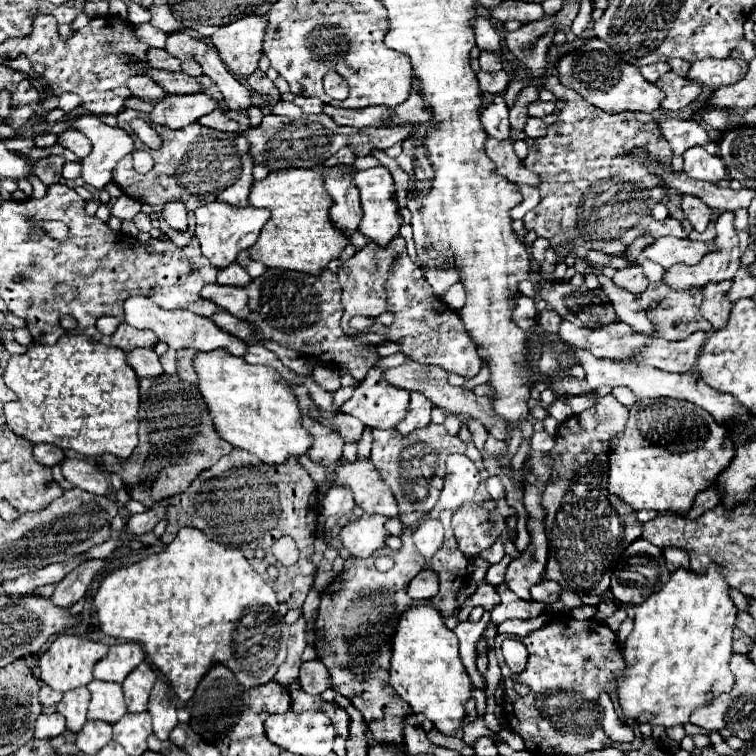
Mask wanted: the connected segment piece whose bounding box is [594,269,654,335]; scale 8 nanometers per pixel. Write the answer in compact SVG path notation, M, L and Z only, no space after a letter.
M594 269L594 275L600 279L602 291L606 293L606 297L610 299L610 303L616 309L616 321L628 323L636 333L652 335L654 333L654 325L646 317L646 311L638 305L636 297L632 293L628 293L628 291L620 291L620 287L614 287L612 279L602 275L602 271Z

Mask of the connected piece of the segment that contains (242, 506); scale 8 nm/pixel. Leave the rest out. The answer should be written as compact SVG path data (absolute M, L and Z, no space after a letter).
M242 449L223 456L216 465L216 469L202 471L194 483L168 499L166 515L168 521L166 533L162 535L164 543L170 543L182 527L198 527L208 533L214 541L226 543L230 547L242 547L250 543L248 557L252 557L256 547L262 547L266 556L262 560L249 560L256 572L266 572L270 565L277 565L270 547L282 535L290 535L300 547L300 561L292 566L278 566L279 574L276 579L270 579L278 601L286 603L290 609L302 607L316 575L316 565L312 563L314 555L314 539L316 539L316 525L318 525L318 493L316 483L310 475L300 467L296 459L290 459L284 465L260 465L261 461L255 455Z

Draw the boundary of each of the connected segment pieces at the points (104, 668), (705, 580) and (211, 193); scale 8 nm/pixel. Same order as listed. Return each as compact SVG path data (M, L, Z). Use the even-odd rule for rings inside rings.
M126 641L110 645L106 659L98 661L94 667L94 679L122 683L140 663L144 661L144 651L138 643Z
M710 565L708 573L694 573L694 571L688 571L688 569L678 569L672 573L670 581L654 595L650 595L642 605L638 605L634 609L634 631L628 635L626 643L624 643L624 663L626 663L626 669L624 669L624 675L618 679L618 701L620 701L620 707L622 707L622 713L638 723L650 723L650 725L662 725L662 727L674 727L674 725L684 725L688 723L690 715L694 709L702 707L702 705L708 705L716 695L722 695L722 693L728 693L732 689L732 683L734 683L734 677L730 673L730 657L732 657L732 629L736 625L736 607L728 595L728 585L726 581L722 579L722 571L714 565Z
M192 123L184 129L172 131L168 127L152 125L150 127L162 137L162 147L160 149L148 149L140 139L134 137L136 149L144 149L152 153L154 157L154 167L146 175L140 175L136 171L126 171L126 157L114 167L112 181L122 187L122 191L138 199L142 203L152 205L154 213L158 215L158 221L162 221L160 211L162 205L166 205L172 199L182 201L188 207L188 231L180 233L170 229L166 223L160 223L162 233L176 245L176 247L186 247L192 241L194 235L194 211L200 207L204 201L224 201L232 207L248 207L248 193L252 187L252 169L254 169L254 159L250 157L248 141L240 133L224 133L216 129L202 127L200 123Z

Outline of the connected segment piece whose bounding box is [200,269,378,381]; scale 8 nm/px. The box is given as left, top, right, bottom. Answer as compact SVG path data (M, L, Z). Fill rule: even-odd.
M268 269L262 277L254 279L250 283L250 287L222 287L222 285L206 285L200 291L202 299L208 299L212 303L216 303L220 309L228 311L230 315L238 317L238 319L246 319L252 321L260 327L260 335L264 339L276 341L288 349L300 351L302 355L306 355L306 359L310 361L322 361L322 363L334 363L336 367L346 367L350 371L350 375L354 375L358 381L362 381L368 373L368 369L378 361L376 349L374 347L366 347L366 351L360 351L362 345L350 349L350 337L344 335L342 327L340 327L340 319L342 319L342 289L340 283L336 279L336 273L332 273L330 269L326 269L320 275L302 275L298 271L282 271L282 269Z

